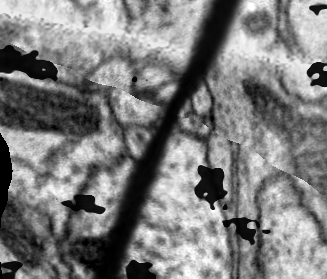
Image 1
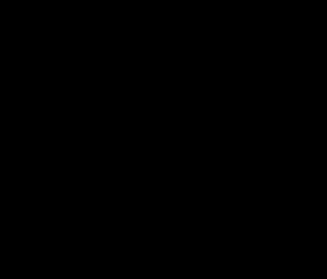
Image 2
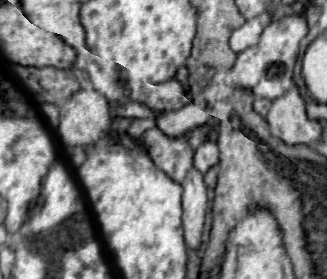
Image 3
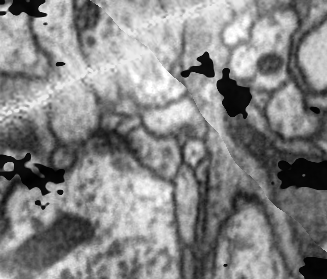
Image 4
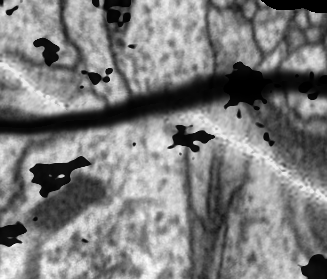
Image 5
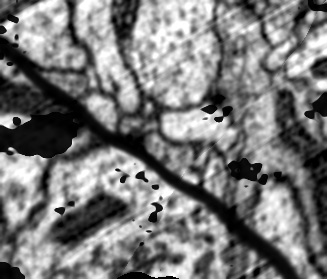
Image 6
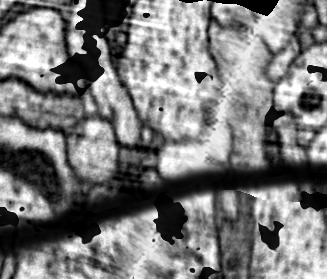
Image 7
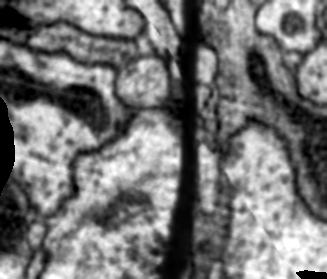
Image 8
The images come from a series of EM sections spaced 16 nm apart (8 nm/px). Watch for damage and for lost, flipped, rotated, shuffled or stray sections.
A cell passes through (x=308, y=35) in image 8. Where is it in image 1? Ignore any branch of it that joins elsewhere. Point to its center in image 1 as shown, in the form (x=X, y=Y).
(x=245, y=23)

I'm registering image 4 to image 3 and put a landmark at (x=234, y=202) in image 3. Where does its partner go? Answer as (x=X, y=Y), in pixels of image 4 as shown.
(x=224, y=197)

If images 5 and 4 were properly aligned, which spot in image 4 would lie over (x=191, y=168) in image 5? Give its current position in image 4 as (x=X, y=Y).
(x=179, y=207)

